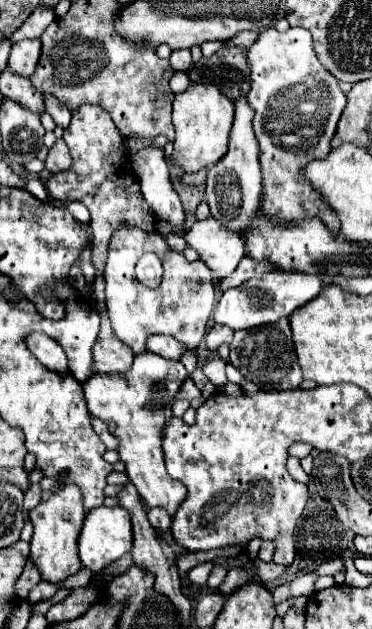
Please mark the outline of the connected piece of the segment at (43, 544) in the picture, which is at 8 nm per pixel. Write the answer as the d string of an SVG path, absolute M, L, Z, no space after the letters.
M63 486L55 496L51 496L47 502L39 502L31 514L33 522L33 538L31 538L31 556L29 560L37 566L41 572L41 580L51 584L65 582L71 574L79 572L81 562L77 554L77 538L81 534L81 524L85 520L85 510L81 502L81 492L77 486Z

